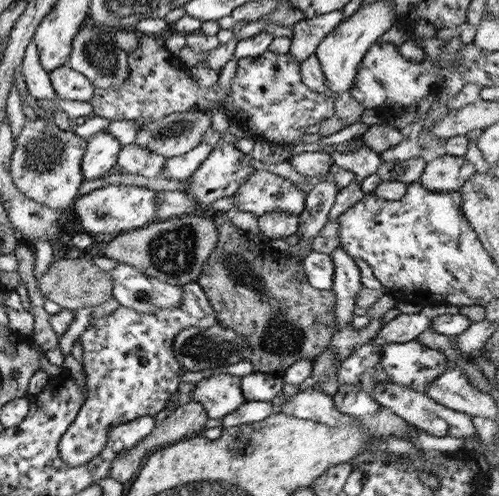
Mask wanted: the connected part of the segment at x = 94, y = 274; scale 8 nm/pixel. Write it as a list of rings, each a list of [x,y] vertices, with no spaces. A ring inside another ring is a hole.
[[[80,257],[78,259],[62,259],[50,265],[48,272],[42,275],[40,281],[37,282],[37,287],[46,299],[58,303],[62,308],[77,310],[82,307],[96,308],[112,299],[114,281],[110,277],[110,272],[96,267],[90,258]]]

